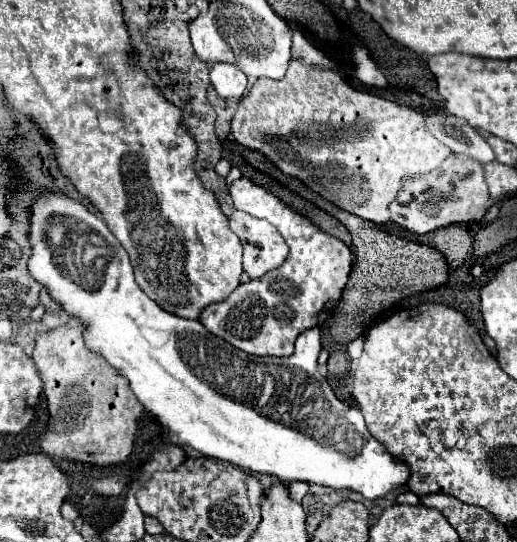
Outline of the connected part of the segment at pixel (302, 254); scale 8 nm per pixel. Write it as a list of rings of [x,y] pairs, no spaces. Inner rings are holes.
[[[248,177],[236,179],[230,185],[230,195],[238,211],[272,223],[290,247],[290,253],[280,269],[268,271],[260,279],[250,279],[238,285],[228,299],[206,307],[200,321],[208,331],[246,353],[260,357],[292,355],[296,337],[306,329],[322,325],[340,301],[342,289],[346,287],[352,269],[353,253],[338,237],[328,235],[308,217],[294,211],[278,195],[256,185]]]

